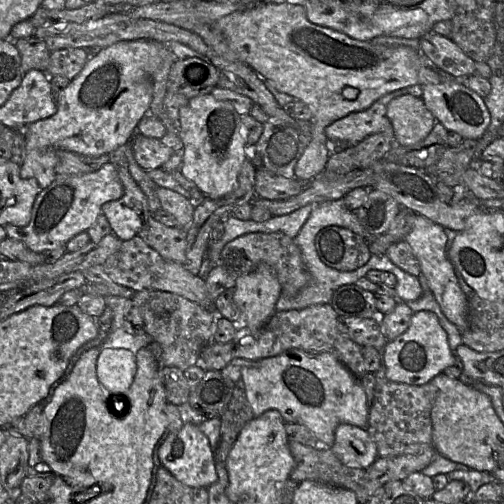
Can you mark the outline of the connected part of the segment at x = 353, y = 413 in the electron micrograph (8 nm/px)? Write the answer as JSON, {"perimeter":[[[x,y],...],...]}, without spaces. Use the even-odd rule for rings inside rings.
{"perimeter":[[[291,349],[280,355],[254,361],[241,371],[241,384],[254,417],[268,410],[278,411],[285,423],[305,426],[323,448],[331,448],[335,441],[335,430],[340,424],[351,424],[360,428],[367,427],[370,406],[367,403],[361,380],[330,353],[308,353]]]}

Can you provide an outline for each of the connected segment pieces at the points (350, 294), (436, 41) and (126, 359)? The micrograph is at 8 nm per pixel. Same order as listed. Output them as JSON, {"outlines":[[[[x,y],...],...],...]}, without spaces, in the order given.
{"outlines":[[[[355,284],[343,285],[337,288],[333,292],[330,306],[339,317],[376,318],[378,315],[383,315],[383,314],[378,314],[378,311],[376,309],[376,296],[377,295],[378,294],[376,292],[371,293],[369,291],[366,291],[356,286]]],[[[433,31],[420,38],[419,51],[437,69],[454,78],[474,75],[474,60],[468,57],[451,38]]],[[[108,348],[97,358],[97,377],[108,393],[125,393],[136,373],[135,354],[127,349]]]]}

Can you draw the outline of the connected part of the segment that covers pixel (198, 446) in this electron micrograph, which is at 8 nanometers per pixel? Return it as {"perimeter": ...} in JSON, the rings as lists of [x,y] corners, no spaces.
{"perimeter":[[[193,423],[169,434],[158,450],[161,466],[166,468],[178,481],[190,488],[206,487],[218,480],[213,449],[208,437]]]}

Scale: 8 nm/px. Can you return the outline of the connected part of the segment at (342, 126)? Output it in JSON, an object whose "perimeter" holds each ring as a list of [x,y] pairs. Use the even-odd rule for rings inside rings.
{"perimeter":[[[420,85],[395,90],[379,98],[366,110],[350,113],[328,125],[325,135],[332,146],[332,152],[342,146],[355,145],[377,133],[393,137],[392,124],[386,114],[389,102],[419,90],[422,90]]]}

